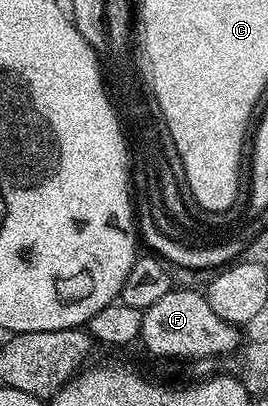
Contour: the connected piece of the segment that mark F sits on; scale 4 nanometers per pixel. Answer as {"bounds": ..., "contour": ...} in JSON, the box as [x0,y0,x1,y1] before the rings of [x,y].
{"bounds":[141,289,241,359],"contour":[[[172,289],[169,293],[165,293],[165,297],[161,297],[161,301],[157,301],[157,305],[148,307],[143,312],[141,343],[144,343],[153,354],[164,355],[167,359],[211,359],[214,355],[226,357],[239,350],[241,347],[239,331],[240,328],[236,324],[225,321],[217,317],[217,313],[213,313],[206,294],[199,292],[198,295],[195,291]]]}

